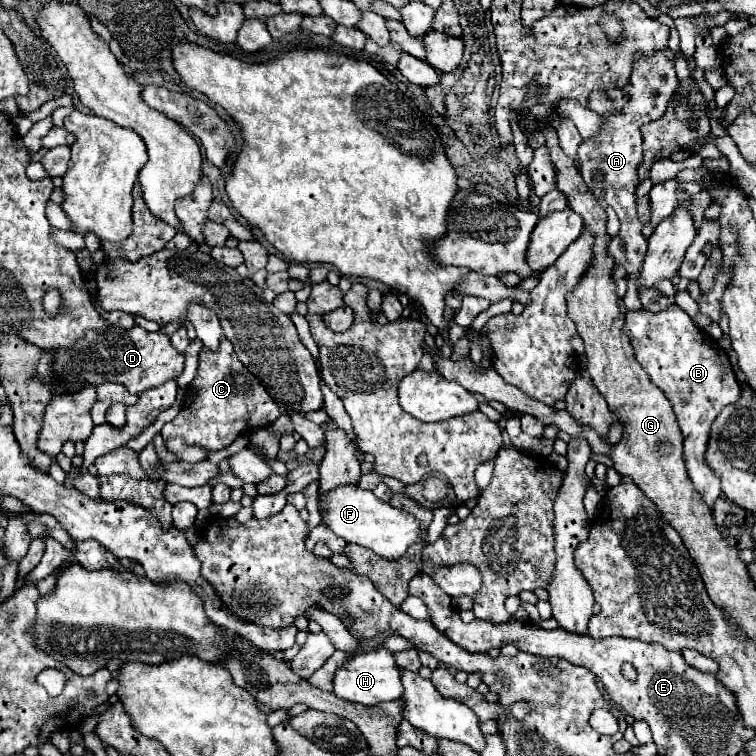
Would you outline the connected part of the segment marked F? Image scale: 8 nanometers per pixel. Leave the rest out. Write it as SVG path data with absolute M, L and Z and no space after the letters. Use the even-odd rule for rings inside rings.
M360 487L336 489L336 493L332 493L332 501L328 501L328 505L320 505L320 513L322 523L326 523L338 537L346 539L348 543L372 549L376 555L388 561L398 561L406 555L408 547L418 541L426 543L426 529L422 529L422 523L414 515L380 501L372 491L364 491Z

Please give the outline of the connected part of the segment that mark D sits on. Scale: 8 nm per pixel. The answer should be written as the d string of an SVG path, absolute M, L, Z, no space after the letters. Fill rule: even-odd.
M138 325L132 329L110 327L104 333L86 333L84 341L80 341L76 349L58 349L54 353L58 361L56 369L60 369L60 373L64 373L64 381L68 381L66 387L54 389L54 393L66 393L66 389L78 387L82 381L96 381L98 385L114 381L122 383L130 393L142 393L148 387L176 379L182 373L186 361L186 355L172 347L168 335L150 333Z

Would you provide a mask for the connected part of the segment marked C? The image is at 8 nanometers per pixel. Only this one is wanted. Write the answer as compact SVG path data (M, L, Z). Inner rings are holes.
M226 339L216 351L200 351L200 365L192 381L192 395L186 399L186 407L181 408L176 419L164 425L162 439L168 441L180 437L186 445L200 445L208 447L208 451L218 451L228 447L240 435L250 435L260 427L272 425L278 417L278 405L266 393L262 383L240 363L232 343Z

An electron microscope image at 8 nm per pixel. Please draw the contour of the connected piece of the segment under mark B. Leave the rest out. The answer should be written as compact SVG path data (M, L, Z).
M670 305L670 309L658 313L652 313L648 309L628 311L622 331L628 335L636 353L636 361L644 367L650 381L670 399L684 435L684 461L688 475L694 483L694 489L702 495L704 503L712 507L722 491L720 477L712 473L704 459L710 427L718 413L726 405L736 403L742 395L740 383L732 371L726 351L718 345L718 341L714 343L714 339L706 331L696 329L688 313L678 305Z

